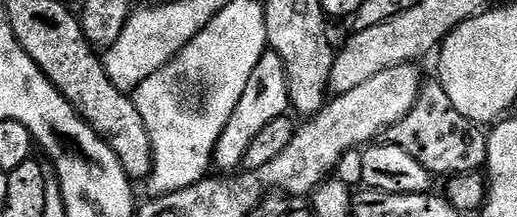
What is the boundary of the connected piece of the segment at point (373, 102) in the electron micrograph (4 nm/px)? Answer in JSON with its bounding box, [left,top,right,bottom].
[258,62,422,196]

